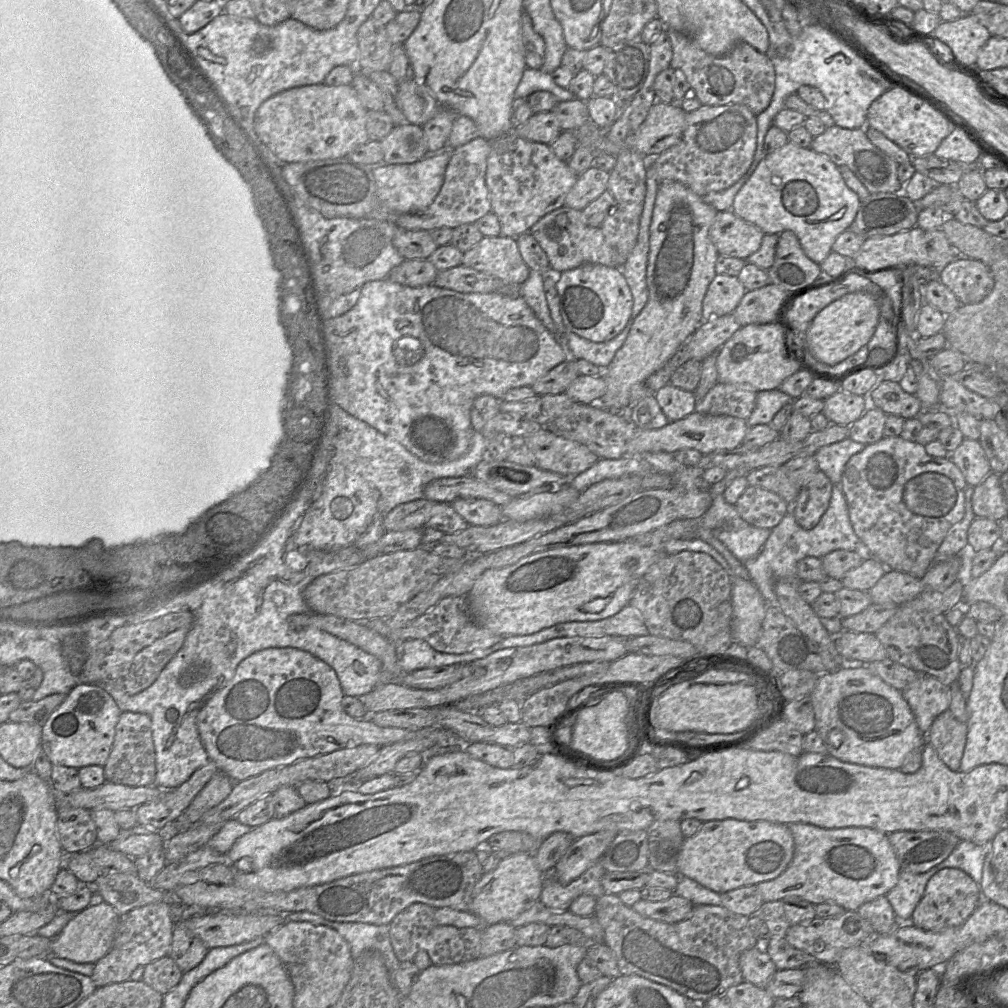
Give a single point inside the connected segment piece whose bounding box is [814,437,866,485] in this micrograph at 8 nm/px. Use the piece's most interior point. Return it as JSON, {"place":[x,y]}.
{"place":[831,459]}

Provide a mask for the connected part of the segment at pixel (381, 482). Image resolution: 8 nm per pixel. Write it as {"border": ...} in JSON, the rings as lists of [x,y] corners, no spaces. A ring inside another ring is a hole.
{"border":[[[646,159],[646,169],[647,169],[647,174],[646,174],[646,186],[647,186],[647,191],[646,191],[646,196],[645,196],[645,201],[644,201],[644,207],[643,207],[643,211],[642,211],[642,215],[641,215],[641,218],[640,218],[640,225],[639,225],[639,235],[638,235],[638,239],[637,239],[637,244],[636,244],[636,246],[635,246],[635,247],[634,247],[634,249],[633,249],[633,251],[632,251],[632,252],[631,252],[631,254],[630,254],[630,255],[629,255],[629,256],[628,256],[628,258],[627,258],[627,261],[626,261],[626,262],[625,262],[625,264],[624,264],[624,265],[623,265],[623,267],[621,267],[621,271],[622,271],[622,273],[623,273],[623,275],[624,275],[624,277],[625,277],[625,279],[626,279],[626,281],[627,281],[627,283],[628,283],[628,285],[629,285],[629,287],[630,287],[630,290],[631,290],[631,292],[632,292],[632,295],[633,295],[633,309],[632,309],[632,314],[631,314],[631,317],[630,317],[630,319],[629,319],[629,321],[628,321],[628,323],[627,323],[627,325],[626,325],[626,326],[625,326],[625,328],[624,328],[624,329],[623,329],[623,330],[622,330],[622,331],[621,331],[621,332],[620,332],[620,333],[619,333],[619,334],[618,334],[618,335],[617,335],[617,336],[616,336],[616,337],[614,337],[614,338],[613,338],[613,339],[611,339],[611,340],[609,340],[609,341],[606,341],[606,342],[592,342],[592,341],[589,341],[589,340],[587,340],[587,339],[584,339],[584,338],[582,338],[582,337],[580,337],[580,336],[578,336],[578,335],[577,335],[577,334],[575,334],[575,333],[573,333],[573,332],[570,332],[570,331],[568,331],[568,330],[566,330],[566,341],[567,341],[567,344],[568,344],[568,350],[565,350],[565,349],[563,349],[563,348],[562,348],[562,347],[561,347],[561,345],[560,345],[560,344],[559,344],[559,342],[558,342],[558,340],[557,340],[557,339],[556,339],[556,338],[555,338],[555,336],[554,336],[554,335],[553,335],[553,333],[551,333],[551,332],[550,332],[550,331],[549,331],[549,330],[548,330],[548,329],[547,329],[547,328],[546,328],[546,327],[545,327],[545,326],[544,326],[544,325],[543,325],[543,324],[542,324],[542,323],[541,323],[541,321],[540,321],[540,320],[539,320],[539,319],[538,319],[538,318],[537,318],[537,316],[536,316],[536,315],[535,315],[535,313],[534,313],[534,312],[533,312],[533,310],[532,310],[532,309],[531,309],[531,307],[530,307],[530,306],[529,306],[529,305],[528,305],[528,304],[527,304],[527,302],[526,302],[526,301],[525,301],[525,299],[524,299],[524,298],[523,298],[523,297],[522,297],[522,296],[520,296],[520,297],[518,297],[518,298],[511,298],[511,297],[508,297],[508,296],[505,296],[505,295],[501,295],[501,294],[497,294],[497,293],[460,293],[460,292],[456,292],[456,291],[453,291],[453,290],[449,290],[449,289],[445,289],[445,288],[439,288],[439,287],[437,287],[437,286],[435,286],[435,285],[433,285],[433,284],[430,284],[430,285],[424,285],[424,286],[420,286],[420,287],[409,287],[409,286],[405,286],[405,285],[401,285],[401,284],[399,284],[399,283],[395,283],[395,282],[393,282],[393,281],[391,281],[391,280],[390,280],[390,279],[387,279],[387,278],[385,278],[385,279],[383,279],[383,280],[376,280],[376,281],[370,281],[370,282],[367,282],[367,283],[365,283],[365,284],[364,284],[364,285],[363,285],[363,287],[362,287],[362,289],[361,289],[361,293],[360,293],[360,297],[359,297],[359,299],[358,299],[358,301],[357,301],[357,303],[356,303],[356,304],[355,304],[355,306],[354,306],[354,307],[352,307],[352,308],[351,308],[351,309],[350,309],[350,310],[349,310],[349,311],[348,311],[348,312],[346,312],[346,313],[345,313],[345,314],[343,314],[343,315],[341,315],[341,316],[338,316],[338,317],[335,317],[335,318],[332,318],[332,319],[329,319],[329,320],[324,320],[324,321],[323,321],[323,322],[322,322],[322,335],[323,335],[323,340],[324,340],[324,344],[325,344],[325,349],[326,349],[326,356],[327,356],[327,369],[328,369],[328,376],[329,376],[329,405],[328,405],[328,407],[327,407],[327,413],[326,413],[326,422],[325,422],[325,426],[324,426],[324,430],[323,430],[323,434],[322,434],[322,437],[321,437],[321,440],[320,440],[320,443],[319,443],[319,445],[318,445],[318,447],[317,447],[317,450],[316,450],[316,452],[315,452],[315,455],[314,455],[314,458],[313,458],[313,463],[312,463],[312,466],[311,466],[311,469],[310,469],[310,471],[309,471],[309,474],[308,474],[308,477],[307,477],[307,480],[306,480],[306,482],[305,482],[305,485],[304,485],[304,487],[303,487],[303,489],[302,489],[302,490],[301,490],[301,492],[300,492],[300,494],[299,494],[299,496],[298,496],[298,497],[297,497],[297,499],[296,499],[296,500],[295,500],[295,501],[294,501],[294,502],[293,502],[293,503],[292,503],[292,504],[291,504],[291,505],[290,505],[290,506],[289,506],[289,507],[288,507],[288,508],[287,508],[287,509],[286,509],[286,511],[285,511],[285,512],[284,512],[284,514],[283,514],[283,515],[282,515],[282,517],[281,517],[281,518],[280,518],[280,519],[279,519],[279,521],[278,521],[278,522],[277,522],[277,524],[276,524],[276,525],[275,525],[275,527],[274,527],[274,528],[273,528],[273,529],[272,529],[272,530],[269,530],[269,531],[271,531],[271,532],[270,532],[270,533],[269,533],[269,534],[268,534],[268,535],[267,535],[267,536],[266,536],[266,537],[265,537],[265,538],[264,538],[264,539],[263,539],[263,541],[262,541],[262,542],[261,542],[261,543],[260,543],[260,545],[259,545],[259,546],[258,546],[258,547],[257,547],[257,548],[256,548],[256,549],[255,549],[255,550],[254,550],[254,551],[252,551],[252,552],[251,552],[251,553],[249,553],[249,554],[248,554],[248,555],[246,555],[246,556],[245,556],[245,557],[243,557],[243,558],[241,558],[241,559],[240,559],[240,560],[239,560],[239,561],[238,561],[238,562],[236,562],[236,563],[235,563],[235,564],[234,564],[234,565],[233,565],[233,566],[232,566],[232,567],[230,567],[230,568],[229,568],[229,569],[227,569],[227,570],[226,570],[226,571],[224,571],[224,572],[223,572],[223,573],[221,573],[221,574],[220,574],[220,575],[219,575],[219,576],[217,576],[217,577],[216,577],[216,578],[214,578],[214,579],[213,579],[213,580],[211,580],[211,581],[209,581],[209,582],[207,582],[207,583],[205,583],[205,584],[203,584],[203,585],[201,585],[201,586],[200,586],[200,587],[198,587],[198,588],[195,588],[195,585],[194,585],[194,584],[192,584],[192,583],[191,583],[191,584],[190,584],[190,585],[187,585],[187,586],[185,586],[185,588],[182,588],[182,589],[181,589],[181,590],[180,590],[180,591],[179,591],[179,592],[180,592],[180,594],[185,594],[185,595],[182,595],[182,596],[179,596],[179,597],[178,597],[178,598],[176,598],[176,599],[175,599],[175,600],[174,600],[174,602],[173,602],[173,603],[172,603],[172,610],[171,610],[171,611],[170,611],[170,612],[168,612],[168,613],[166,613],[166,614],[164,614],[164,616],[165,616],[165,615],[167,615],[167,614],[170,614],[170,613],[177,613],[177,612],[183,612],[183,611],[188,611],[188,612],[190,612],[190,613],[191,613],[191,614],[192,614],[192,615],[193,615],[193,616],[194,616],[194,623],[193,623],[193,626],[192,626],[192,628],[191,628],[191,630],[190,630],[190,631],[189,631],[189,632],[188,632],[188,634],[187,634],[187,636],[186,636],[186,638],[185,638],[185,641],[184,641],[184,643],[183,643],[183,645],[182,645],[182,647],[181,647],[181,649],[180,649],[180,650],[179,650],[179,651],[178,651],[178,652],[177,652],[177,654],[176,654],[176,655],[175,655],[175,656],[174,656],[174,657],[173,657],[173,658],[172,658],[172,659],[171,659],[171,660],[170,660],[170,661],[169,661],[169,662],[168,662],[168,664],[167,664],[167,665],[166,665],[166,666],[165,666],[165,668],[164,668],[164,669],[163,669],[163,670],[162,670],[162,672],[161,672],[161,673],[160,673],[160,675],[159,675],[159,677],[158,677],[158,678],[157,678],[157,680],[156,680],[156,681],[155,681],[155,682],[154,682],[154,683],[153,683],[153,684],[152,684],[152,685],[151,685],[151,686],[150,686],[150,687],[148,687],[148,688],[147,688],[147,689],[145,689],[145,690],[143,690],[143,691],[142,691],[142,692],[140,692],[140,693],[138,693],[138,694],[135,694],[135,695],[128,695],[128,694],[126,694],[126,693],[124,693],[124,692],[122,692],[122,691],[120,691],[120,690],[116,690],[116,689],[113,689],[113,688],[111,688],[111,687],[109,687],[109,686],[107,686],[107,685],[102,685],[102,689],[104,689],[104,690],[105,690],[105,691],[106,691],[106,692],[107,692],[107,693],[109,693],[109,695],[110,695],[110,696],[111,696],[111,697],[112,697],[112,698],[113,698],[113,699],[114,699],[114,701],[115,701],[115,702],[116,702],[116,704],[117,704],[117,706],[118,706],[118,708],[119,708],[119,709],[120,709],[120,710],[121,710],[121,711],[122,711],[122,712],[134,712],[134,713],[143,713],[143,714],[147,714],[147,715],[149,715],[149,716],[150,716],[150,718],[151,718],[151,725],[152,725],[152,738],[153,738],[153,742],[154,742],[154,747],[155,747],[155,763],[156,763],[156,779],[155,779],[155,785],[156,785],[156,786],[158,786],[158,787],[159,787],[159,788],[161,788],[161,789],[162,789],[162,790],[171,790],[171,789],[175,789],[175,788],[177,788],[177,787],[178,787],[178,786],[180,786],[180,785],[182,785],[182,784],[183,784],[183,783],[184,783],[184,782],[186,782],[186,781],[187,781],[187,780],[188,780],[188,779],[189,779],[189,778],[190,778],[190,777],[191,777],[191,775],[192,775],[192,774],[193,774],[193,773],[194,773],[194,772],[195,772],[195,771],[196,771],[196,770],[198,770],[198,769],[200,769],[200,768],[201,768],[201,767],[203,767],[203,766],[205,766],[205,765],[206,765],[206,764],[207,764],[207,763],[209,763],[209,762],[210,762],[210,758],[209,758],[209,755],[208,755],[208,753],[207,753],[207,752],[206,752],[206,750],[205,750],[205,748],[204,748],[204,745],[203,745],[203,743],[202,743],[202,741],[201,741],[201,738],[200,738],[200,735],[199,735],[199,732],[198,732],[198,728],[197,728],[197,715],[198,715],[198,713],[199,713],[199,711],[200,711],[200,710],[201,710],[201,709],[202,709],[202,707],[203,707],[203,706],[204,706],[204,705],[205,705],[205,704],[206,704],[206,703],[207,703],[207,702],[208,702],[208,701],[209,701],[209,699],[210,699],[210,698],[211,698],[211,697],[212,697],[212,696],[213,696],[213,695],[214,695],[214,694],[215,694],[215,693],[217,693],[217,692],[218,692],[218,691],[220,691],[220,690],[221,690],[221,689],[223,689],[223,688],[224,688],[224,687],[225,687],[225,686],[226,686],[226,685],[227,685],[227,684],[228,684],[228,683],[229,683],[229,681],[230,681],[230,680],[231,680],[231,679],[232,679],[232,678],[233,678],[233,676],[234,676],[234,674],[235,674],[235,671],[236,671],[236,669],[237,669],[237,667],[238,667],[238,665],[239,665],[239,664],[240,664],[240,663],[241,663],[241,662],[242,662],[242,661],[243,661],[243,660],[244,660],[244,659],[246,659],[246,658],[247,658],[247,657],[249,657],[249,656],[251,656],[251,655],[252,655],[252,654],[254,654],[254,653],[256,653],[256,652],[259,652],[259,651],[261,651],[261,650],[265,650],[265,649],[268,649],[268,648],[295,648],[295,649],[298,649],[298,650],[302,650],[302,651],[305,651],[305,652],[308,652],[308,653],[310,653],[310,654],[311,654],[311,655],[313,655],[313,656],[314,656],[314,657],[316,657],[316,658],[318,658],[318,659],[320,659],[320,660],[322,660],[322,661],[323,661],[323,662],[325,662],[325,663],[326,663],[326,664],[328,664],[328,665],[329,665],[329,666],[330,666],[330,667],[331,667],[331,668],[332,668],[332,669],[333,669],[333,670],[334,670],[334,671],[335,671],[335,673],[336,673],[336,675],[337,675],[337,678],[338,678],[338,680],[339,680],[339,682],[340,682],[340,686],[341,686],[341,689],[342,689],[342,691],[343,691],[343,694],[344,694],[344,695],[345,695],[345,696],[352,696],[352,697],[360,697],[360,696],[362,696],[362,695],[364,695],[364,694],[367,694],[367,693],[369,693],[369,692],[371,692],[371,691],[373,691],[373,690],[374,690],[374,689],[375,689],[375,688],[376,688],[376,687],[378,687],[378,686],[381,686],[381,673],[380,673],[380,670],[381,670],[381,667],[379,667],[379,659],[378,659],[378,658],[376,658],[376,657],[375,657],[375,656],[374,656],[374,655],[372,655],[372,654],[370,654],[370,653],[367,653],[367,652],[365,652],[365,651],[364,651],[364,650],[362,650],[362,649],[360,649],[360,648],[359,648],[359,647],[357,647],[357,646],[355,646],[355,645],[353,645],[353,644],[351,644],[351,643],[349,643],[349,642],[347,642],[347,641],[345,641],[345,640],[342,640],[342,639],[340,639],[340,638],[338,638],[338,637],[336,637],[336,636],[333,636],[333,635],[331,635],[331,634],[329,634],[329,633],[327,633],[327,632],[324,632],[324,631],[322,631],[322,630],[319,630],[319,629],[316,629],[316,628],[310,628],[310,629],[307,629],[307,630],[304,630],[304,631],[295,631],[295,630],[293,630],[293,629],[292,629],[292,628],[291,628],[291,627],[290,627],[290,625],[289,625],[289,622],[288,622],[288,619],[289,619],[289,617],[290,617],[290,616],[291,616],[291,615],[294,615],[294,614],[305,614],[305,613],[308,613],[308,612],[310,612],[310,610],[309,610],[309,608],[308,608],[308,606],[307,606],[307,604],[306,604],[306,602],[305,602],[305,600],[304,600],[304,598],[303,598],[303,592],[304,592],[304,590],[305,590],[305,588],[306,588],[306,587],[307,587],[307,586],[308,586],[308,585],[309,585],[309,584],[310,584],[310,583],[311,583],[311,582],[312,582],[312,581],[313,581],[313,580],[314,580],[314,579],[316,579],[316,578],[317,578],[317,577],[319,577],[319,576],[321,576],[321,575],[325,575],[325,574],[329,574],[329,573],[332,573],[332,572],[334,572],[334,571],[339,571],[339,570],[346,570],[346,569],[351,569],[351,568],[354,568],[354,567],[356,567],[356,566],[358,566],[358,565],[359,565],[359,564],[361,564],[361,563],[362,563],[362,562],[364,562],[364,561],[365,561],[365,560],[366,560],[366,559],[367,559],[367,558],[366,558],[366,557],[365,557],[365,556],[364,556],[364,554],[363,554],[363,551],[362,551],[362,550],[363,550],[363,548],[364,548],[364,547],[366,547],[366,546],[367,546],[367,545],[369,545],[369,544],[372,544],[372,543],[375,543],[375,542],[377,542],[377,541],[378,541],[378,540],[379,540],[379,539],[380,539],[380,538],[381,538],[381,537],[382,537],[382,536],[383,536],[383,535],[384,535],[384,534],[385,534],[385,533],[386,533],[386,531],[385,531],[385,529],[384,529],[384,526],[383,526],[383,520],[384,520],[384,518],[385,518],[385,516],[386,516],[386,515],[387,515],[387,514],[388,514],[388,513],[389,513],[389,512],[390,512],[390,511],[391,511],[391,510],[392,510],[392,509],[394,509],[394,508],[395,508],[395,507],[396,507],[396,506],[398,506],[398,505],[401,505],[401,504],[404,504],[404,503],[408,503],[408,502],[412,502],[412,501],[414,501],[414,500],[419,500],[419,499],[421,499],[421,498],[423,498],[423,491],[424,491],[424,488],[425,488],[425,486],[426,486],[426,485],[427,485],[427,484],[428,484],[428,483],[429,483],[429,482],[431,482],[431,481],[433,481],[433,480],[436,480],[436,479],[441,479],[441,478],[457,478],[457,477],[463,477],[463,476],[467,476],[467,475],[471,475],[471,472],[472,472],[472,470],[473,470],[473,469],[474,469],[474,468],[475,468],[475,466],[476,466],[476,465],[477,465],[477,464],[478,464],[478,463],[479,463],[479,462],[480,462],[480,461],[481,461],[481,460],[482,460],[482,459],[483,459],[483,458],[485,458],[485,457],[486,457],[486,456],[487,456],[487,447],[486,447],[486,439],[485,439],[485,438],[484,438],[484,436],[483,436],[483,435],[482,435],[482,434],[481,434],[481,433],[479,433],[479,432],[478,432],[478,431],[476,431],[476,430],[474,430],[474,429],[473,429],[473,427],[472,427],[472,424],[471,424],[471,417],[470,417],[470,411],[471,411],[471,407],[472,407],[472,403],[473,403],[473,401],[474,401],[474,399],[475,399],[475,398],[476,398],[476,397],[477,397],[477,396],[480,396],[480,395],[485,395],[485,394],[487,394],[487,395],[491,395],[491,396],[494,396],[494,397],[495,397],[495,398],[497,398],[497,399],[499,399],[499,400],[503,400],[503,396],[504,396],[504,395],[505,395],[505,394],[506,394],[506,392],[507,392],[507,391],[508,391],[508,390],[509,390],[509,389],[511,389],[511,388],[516,388],[516,387],[522,387],[522,386],[528,386],[528,387],[531,387],[531,386],[532,386],[532,385],[533,385],[533,384],[534,384],[534,383],[535,383],[535,382],[536,382],[536,381],[537,381],[537,380],[538,380],[538,379],[539,379],[539,378],[541,378],[541,377],[542,377],[542,376],[544,376],[544,375],[545,375],[545,374],[547,374],[547,373],[548,373],[548,372],[549,372],[549,371],[550,371],[550,370],[551,370],[551,369],[553,369],[553,368],[554,368],[554,367],[556,367],[556,366],[557,366],[557,365],[559,365],[559,364],[561,364],[561,363],[563,363],[563,362],[565,362],[565,361],[566,361],[566,360],[568,360],[568,359],[569,359],[569,358],[574,358],[574,359],[575,359],[575,360],[578,360],[578,359],[584,359],[584,360],[586,360],[586,361],[588,361],[588,362],[590,362],[590,363],[592,363],[592,364],[594,364],[594,365],[596,365],[596,366],[598,366],[598,367],[599,367],[599,368],[601,368],[601,369],[602,369],[602,370],[605,370],[605,369],[606,369],[606,368],[607,368],[607,367],[608,367],[608,366],[609,366],[609,364],[610,364],[610,363],[611,363],[611,362],[612,362],[612,360],[613,360],[613,359],[614,359],[614,356],[615,356],[615,354],[616,354],[616,352],[617,352],[617,351],[618,351],[618,350],[619,350],[619,349],[620,349],[620,348],[621,348],[621,347],[622,347],[622,346],[623,346],[623,344],[624,344],[624,342],[625,342],[625,340],[626,340],[626,338],[627,338],[627,336],[628,336],[628,334],[629,334],[629,332],[630,332],[630,330],[631,330],[631,327],[632,327],[632,324],[633,324],[633,322],[634,322],[634,320],[635,320],[635,318],[636,318],[636,317],[637,317],[637,316],[638,316],[638,315],[639,315],[639,313],[640,313],[640,312],[641,312],[641,311],[642,311],[642,310],[643,310],[643,308],[644,308],[644,307],[645,307],[645,305],[646,305],[646,304],[647,304],[647,302],[648,302],[648,298],[649,298],[649,290],[648,290],[648,287],[647,287],[647,282],[646,282],[646,273],[647,273],[647,264],[648,264],[648,257],[649,257],[649,252],[650,252],[650,224],[651,224],[651,220],[652,220],[652,215],[653,215],[653,208],[654,208],[654,204],[655,204],[655,199],[656,199],[656,195],[657,195],[657,191],[658,191],[658,188],[659,188],[659,183],[658,183],[658,181],[657,181],[657,180],[656,180],[656,179],[655,179],[655,173],[654,173],[654,170],[653,170],[653,167],[651,167],[651,166],[650,166],[650,161],[651,161],[651,159]],[[366,530],[367,530],[367,531],[369,531],[369,543],[368,543],[368,544],[366,544],[366,545],[365,545],[365,546],[363,546],[363,547],[361,547],[361,548],[357,548],[357,547],[356,547],[356,546],[355,546],[355,541],[356,541],[356,540],[357,540],[357,538],[358,538],[358,537],[359,537],[359,536],[360,536],[360,535],[361,535],[361,534],[362,534],[362,533],[363,533],[363,532],[365,532],[365,531],[366,531]]]}

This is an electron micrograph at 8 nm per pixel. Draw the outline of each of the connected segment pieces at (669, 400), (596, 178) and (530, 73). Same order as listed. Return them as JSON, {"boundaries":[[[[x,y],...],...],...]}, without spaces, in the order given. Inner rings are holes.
{"boundaries":[[[[668,383],[655,393],[655,398],[669,421],[685,418],[695,411],[696,396]]],[[[591,167],[581,175],[568,193],[564,206],[582,211],[608,188],[610,173]]],[[[526,68],[514,92],[515,98],[526,98],[537,91],[552,93],[559,102],[575,99],[575,95],[568,89],[559,87],[552,79],[551,74],[540,69]]]]}

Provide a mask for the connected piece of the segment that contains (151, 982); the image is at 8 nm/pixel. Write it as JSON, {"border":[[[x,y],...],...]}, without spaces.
{"border":[[[167,955],[145,966],[142,981],[165,995],[180,982],[182,975],[182,970]]]}

